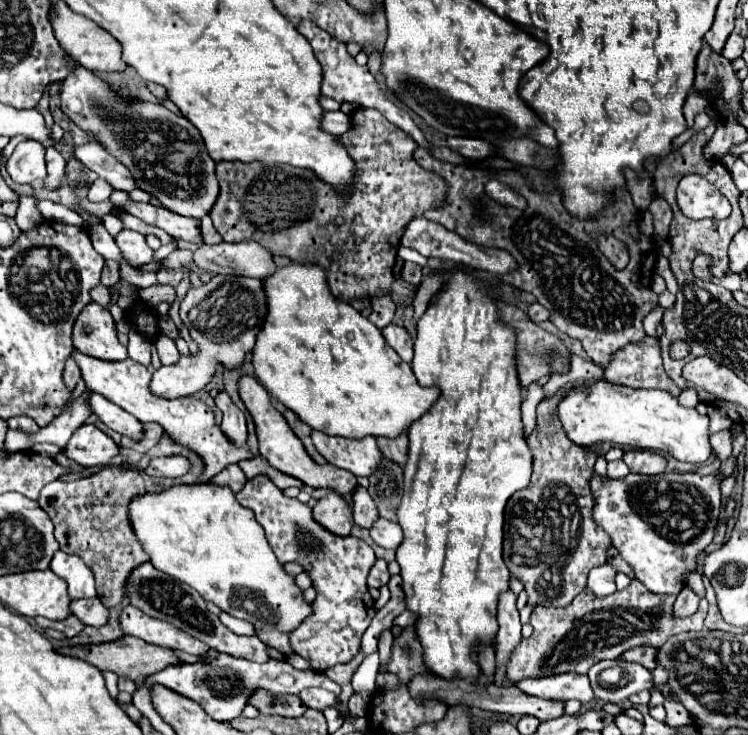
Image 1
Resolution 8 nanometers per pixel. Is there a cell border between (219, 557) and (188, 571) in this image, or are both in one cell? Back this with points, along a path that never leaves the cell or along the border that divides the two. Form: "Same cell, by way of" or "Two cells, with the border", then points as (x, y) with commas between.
Same cell, by way of (203, 565)

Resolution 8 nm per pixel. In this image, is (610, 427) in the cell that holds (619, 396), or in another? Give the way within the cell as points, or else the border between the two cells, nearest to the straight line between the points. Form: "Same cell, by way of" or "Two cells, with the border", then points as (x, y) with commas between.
Same cell, by way of (611, 412)

